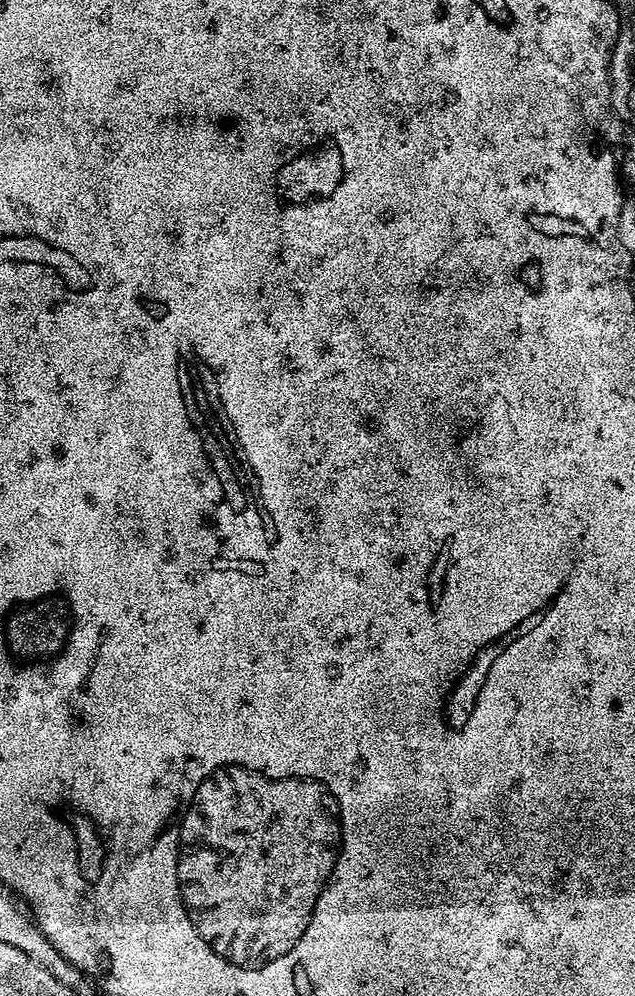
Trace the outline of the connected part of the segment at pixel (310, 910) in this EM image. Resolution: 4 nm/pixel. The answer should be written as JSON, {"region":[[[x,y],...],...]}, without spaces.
{"region":[[[224,760],[224,764],[216,764],[216,768],[208,768],[208,772],[204,772],[204,776],[196,780],[196,788],[192,788],[192,792],[188,792],[188,796],[184,796],[184,800],[180,800],[176,808],[172,808],[172,816],[168,816],[168,820],[164,820],[164,828],[160,828],[160,836],[168,836],[168,844],[172,844],[172,864],[176,864],[176,872],[172,872],[172,876],[176,876],[176,904],[180,904],[184,920],[188,920],[188,928],[196,932],[196,940],[200,940],[200,944],[204,944],[204,948],[208,948],[208,952],[212,952],[216,960],[224,960],[224,964],[228,964],[228,968],[236,968],[236,972],[264,972],[264,968],[272,968],[276,960],[292,956],[292,952],[296,952],[296,944],[300,944],[300,940],[308,936],[308,928],[312,928],[312,920],[316,920],[320,896],[328,892],[328,884],[332,884],[332,876],[336,876],[336,868],[340,868],[340,856],[344,856],[344,804],[340,804],[340,796],[332,792],[332,784],[324,784],[320,776],[304,776],[304,772],[276,772],[276,776],[272,776],[272,772],[264,772],[264,768],[252,768],[252,764],[240,764],[240,760]]]}

